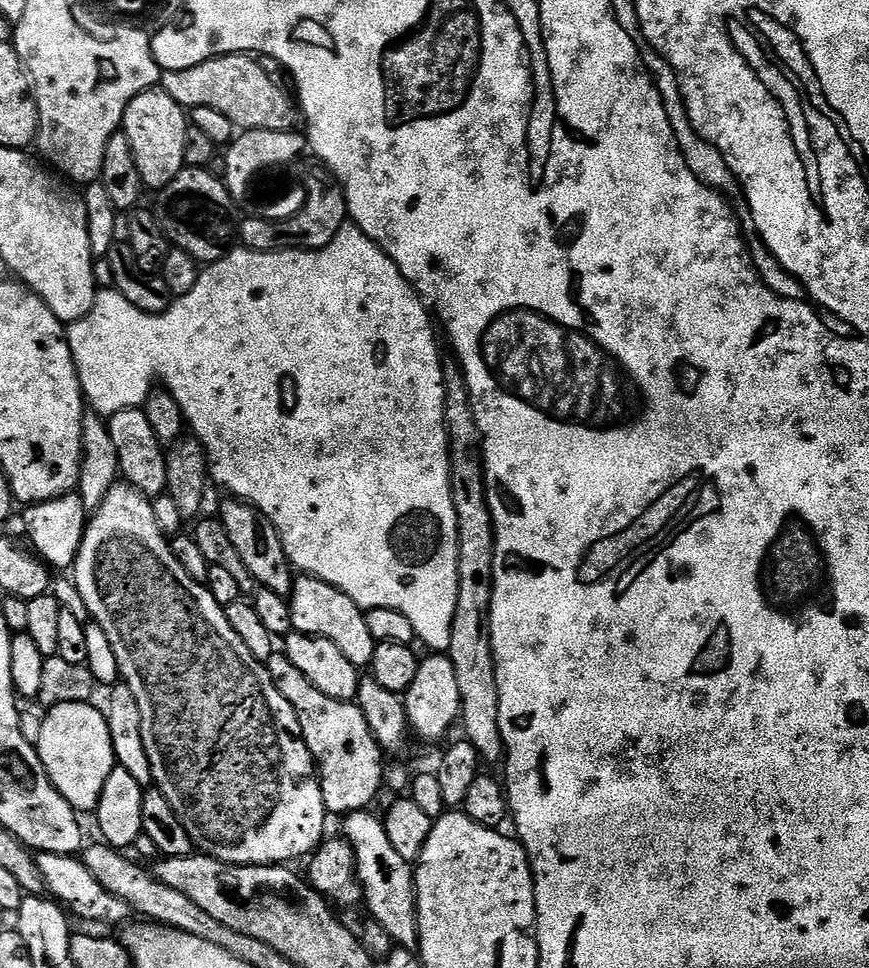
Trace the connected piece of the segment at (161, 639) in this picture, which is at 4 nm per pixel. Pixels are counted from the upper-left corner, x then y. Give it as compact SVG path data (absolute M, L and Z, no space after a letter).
M117 482L110 494L106 494L106 498L94 510L94 515L87 521L87 528L82 538L80 552L77 554L76 563L74 565L74 581L78 592L82 596L83 602L88 608L91 619L98 626L104 628L107 638L110 640L110 646L113 647L114 656L117 658L117 664L120 667L119 675L122 677L123 683L130 686L130 690L134 690L134 698L138 698L138 710L142 710L142 722L140 723L140 733L142 734L142 742L146 746L146 754L150 758L150 766L152 772L164 772L164 780L155 780L155 787L164 795L170 802L170 806L178 814L178 818L182 822L182 826L186 826L186 834L190 834L193 845L203 855L212 856L216 860L221 860L227 864L283 864L287 865L288 860L296 860L299 856L307 857L309 854L316 851L325 839L324 833L324 816L326 817L326 809L324 799L322 798L322 790L320 789L320 778L316 770L316 762L312 759L310 750L304 741L302 734L302 726L298 722L298 718L294 714L294 710L290 706L290 702L286 702L286 698L282 698L282 694L278 694L278 690L274 686L274 682L268 673L268 665L263 660L254 658L254 654L250 654L250 650L246 650L246 645L243 644L242 638L238 638L238 634L234 634L234 629L230 627L230 622L226 622L226 614L224 613L225 605L218 603L214 598L214 594L210 594L207 586L194 582L194 578L190 578L190 574L186 574L186 570L182 570L182 562L178 562L178 558L174 558L172 553L172 545L169 537L165 536L162 530L158 530L158 522L154 519L154 510L152 509L152 500L147 496L143 496L138 489L133 488L127 482Z

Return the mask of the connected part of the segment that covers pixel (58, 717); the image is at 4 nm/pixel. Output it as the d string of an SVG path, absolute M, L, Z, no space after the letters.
M62 702L58 706L47 709L44 713L44 725L42 726L42 738L38 738L35 744L36 752L40 755L42 766L50 778L50 782L70 802L70 806L77 813L91 813L98 806L102 786L106 786L106 778L110 778L110 770L117 767L114 746L110 738L110 726L108 717L103 711L95 708L92 702Z

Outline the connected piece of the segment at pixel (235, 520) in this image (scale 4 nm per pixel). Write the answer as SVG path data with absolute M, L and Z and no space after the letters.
M224 498L220 504L218 518L222 526L226 526L226 534L230 534L230 543L242 558L246 570L255 578L257 585L266 590L274 590L274 594L291 597L294 569L292 563L284 555L282 538L278 530L253 504L235 498Z

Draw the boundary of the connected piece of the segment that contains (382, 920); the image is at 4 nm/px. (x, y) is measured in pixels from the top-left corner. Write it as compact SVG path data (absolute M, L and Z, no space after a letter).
M372 810L349 812L342 820L343 839L348 840L354 850L356 876L362 889L362 904L363 907L368 907L367 915L386 930L395 947L415 949L418 944L418 933L414 868L406 858L395 852L394 846L390 846L390 838L386 838L384 821L374 813Z

